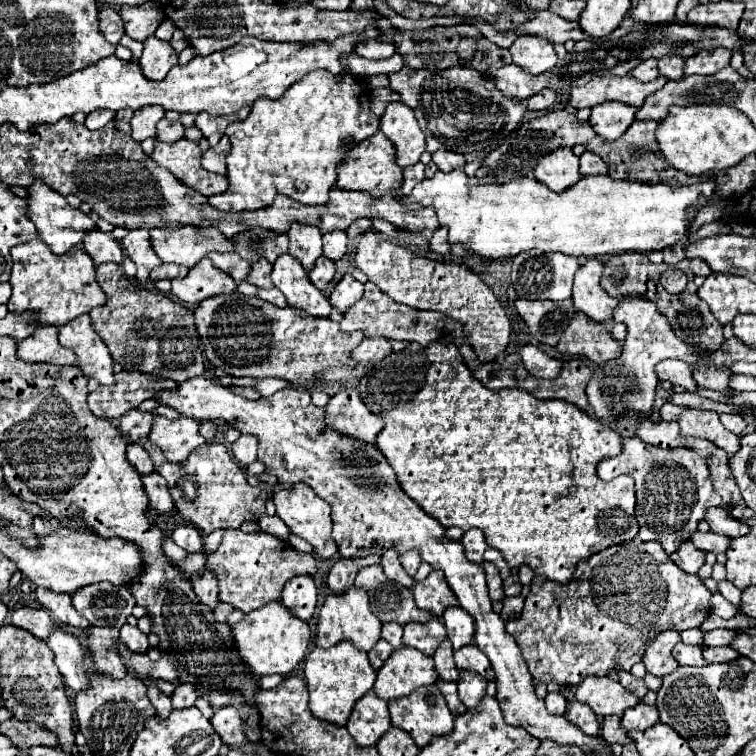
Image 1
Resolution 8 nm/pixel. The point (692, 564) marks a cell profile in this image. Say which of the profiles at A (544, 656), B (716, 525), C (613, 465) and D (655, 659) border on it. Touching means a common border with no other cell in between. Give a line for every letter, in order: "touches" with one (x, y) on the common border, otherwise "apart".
A: touches (680, 567)
B: apart
C: touches (678, 546)
D: apart

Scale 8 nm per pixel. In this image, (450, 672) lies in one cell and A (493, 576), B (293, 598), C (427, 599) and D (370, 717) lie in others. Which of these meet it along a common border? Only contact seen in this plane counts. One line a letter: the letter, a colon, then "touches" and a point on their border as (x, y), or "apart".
A: apart
B: apart
C: apart
D: apart

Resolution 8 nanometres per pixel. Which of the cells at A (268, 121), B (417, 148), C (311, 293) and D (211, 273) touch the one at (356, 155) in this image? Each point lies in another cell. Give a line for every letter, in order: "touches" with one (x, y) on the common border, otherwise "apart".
A: touches (347, 152)
B: touches (394, 147)
C: apart
D: apart

